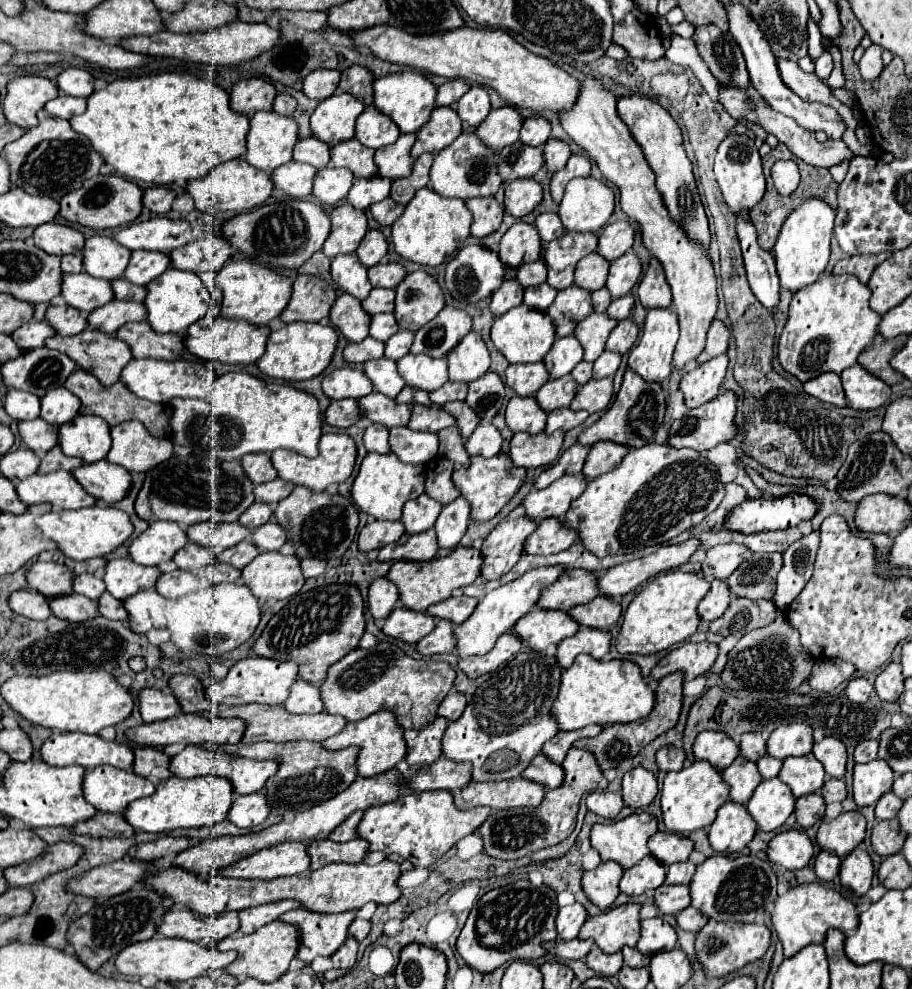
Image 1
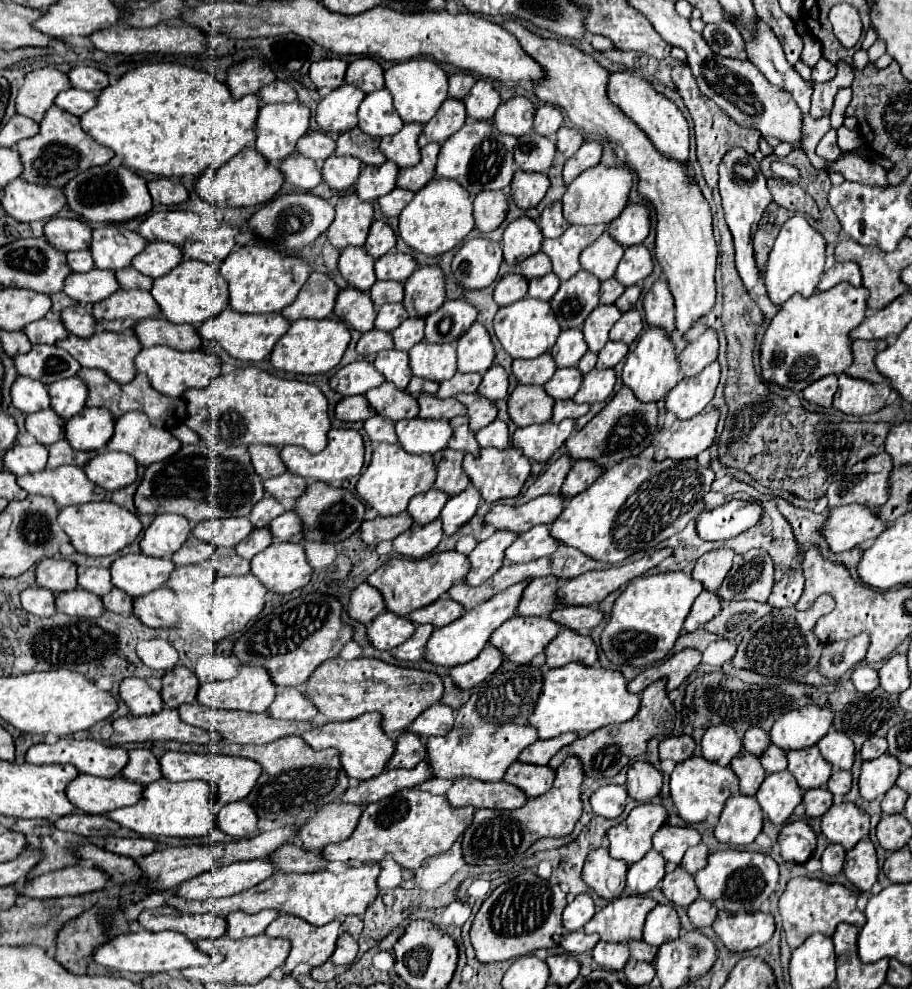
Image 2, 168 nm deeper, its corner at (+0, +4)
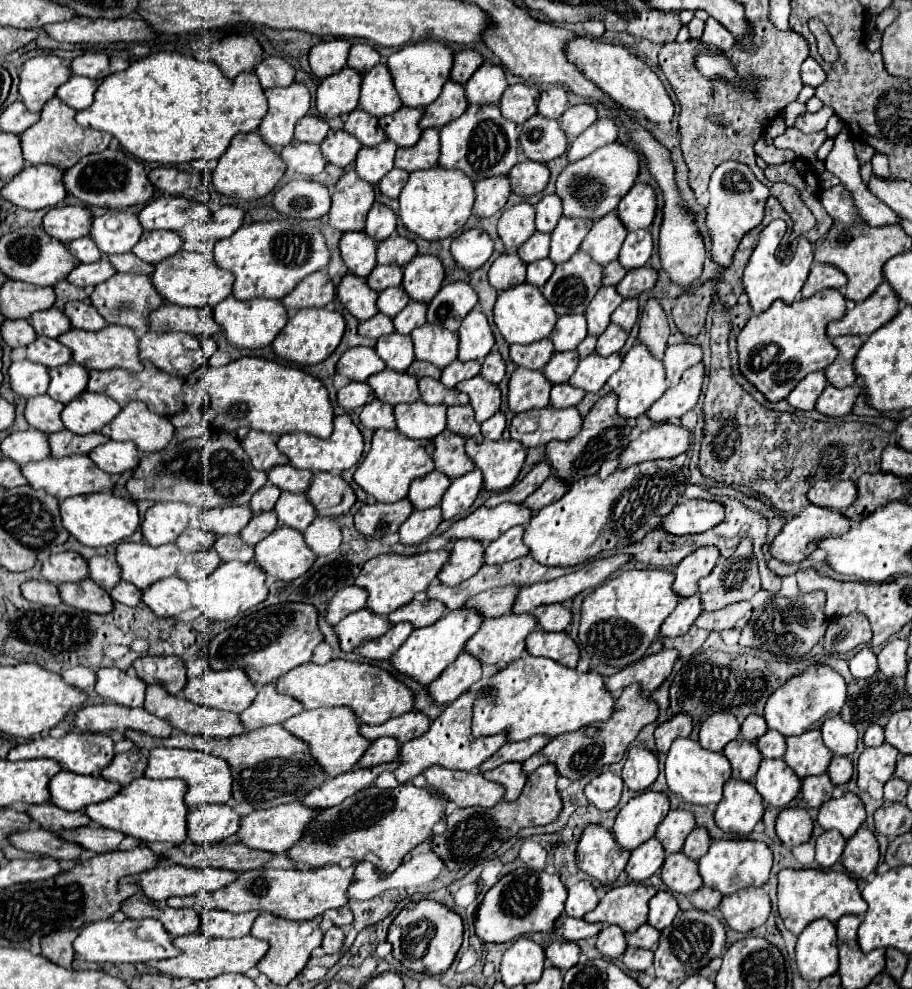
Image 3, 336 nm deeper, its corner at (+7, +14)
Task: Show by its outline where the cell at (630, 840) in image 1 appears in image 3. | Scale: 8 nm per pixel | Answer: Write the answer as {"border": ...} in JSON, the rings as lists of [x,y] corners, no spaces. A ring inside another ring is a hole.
{"border":[[[641,792],[627,802],[617,814],[613,834],[621,848],[635,850],[655,836],[659,822],[669,812],[669,798],[663,792]]]}

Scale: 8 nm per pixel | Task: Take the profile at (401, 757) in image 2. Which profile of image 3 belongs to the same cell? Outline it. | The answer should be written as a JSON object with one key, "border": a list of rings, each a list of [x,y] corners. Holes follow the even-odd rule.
{"border":[[[379,738],[379,740],[371,742],[367,752],[361,756],[359,766],[361,768],[373,768],[379,764],[395,762],[397,756],[399,756],[399,742],[395,738]]]}

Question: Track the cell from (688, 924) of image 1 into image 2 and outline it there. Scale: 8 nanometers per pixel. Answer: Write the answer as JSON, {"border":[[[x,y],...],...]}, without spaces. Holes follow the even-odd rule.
{"border":[[[698,898],[696,902],[692,902],[688,906],[688,918],[690,922],[696,926],[696,928],[704,928],[704,926],[710,926],[716,918],[716,908],[712,902],[704,900],[704,898]]]}

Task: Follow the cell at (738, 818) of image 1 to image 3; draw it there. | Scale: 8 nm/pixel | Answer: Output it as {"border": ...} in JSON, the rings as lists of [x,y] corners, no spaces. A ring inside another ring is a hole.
{"border":[[[729,780],[723,788],[723,800],[715,810],[715,822],[723,832],[747,836],[763,818],[763,798],[751,782]]]}

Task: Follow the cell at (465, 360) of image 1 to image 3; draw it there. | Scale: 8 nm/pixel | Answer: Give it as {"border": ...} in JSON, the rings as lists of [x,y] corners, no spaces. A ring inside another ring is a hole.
{"border":[[[473,308],[459,328],[459,360],[483,360],[493,344],[493,332],[481,308]]]}

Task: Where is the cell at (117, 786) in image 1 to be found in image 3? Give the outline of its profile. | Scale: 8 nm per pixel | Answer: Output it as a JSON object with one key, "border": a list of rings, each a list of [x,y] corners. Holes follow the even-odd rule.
{"border":[[[61,770],[49,782],[49,802],[61,810],[83,810],[89,804],[113,798],[121,790],[119,784],[107,782],[99,776],[79,776]]]}

